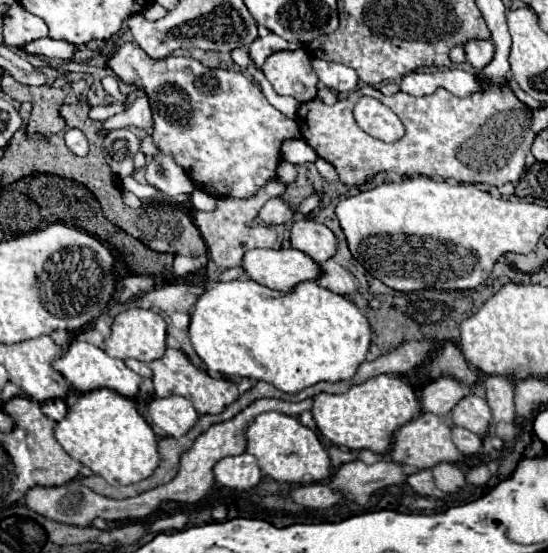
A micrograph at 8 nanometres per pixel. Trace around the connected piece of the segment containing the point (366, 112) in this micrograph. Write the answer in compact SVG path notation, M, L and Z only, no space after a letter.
M361 97L355 105L355 119L357 125L375 139L381 141L397 141L403 137L405 129L401 119L379 99Z

